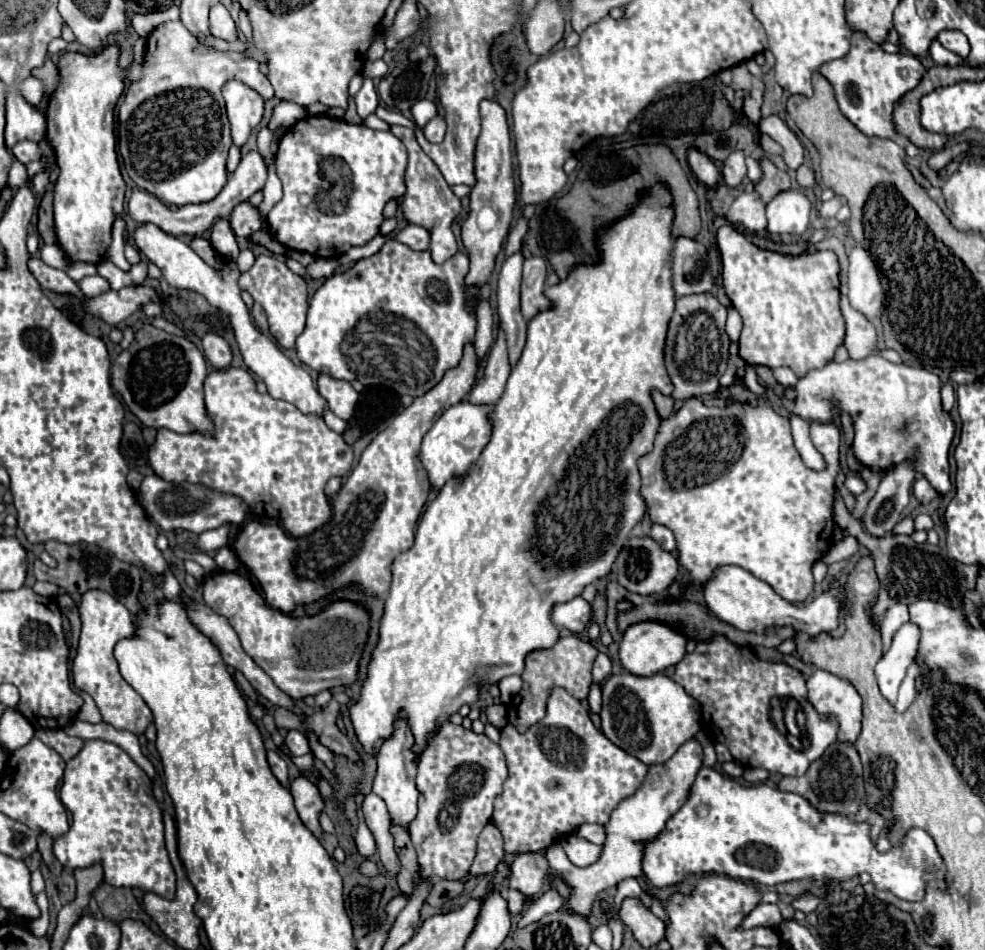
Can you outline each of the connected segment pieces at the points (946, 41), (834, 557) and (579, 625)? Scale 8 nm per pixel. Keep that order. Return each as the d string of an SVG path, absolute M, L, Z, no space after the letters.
M945 30L937 36L937 42L941 42L941 46L945 46L947 50L955 52L961 58L969 56L969 42L965 38L965 34L961 34L959 30Z
M847 536L841 542L833 542L833 546L829 546L829 550L821 556L821 562L823 564L835 564L835 562L851 558L857 550L859 550L859 542L851 536Z
M577 596L569 602L561 602L561 604L553 606L551 618L557 626L563 626L569 632L577 634L591 622L591 608L581 596Z

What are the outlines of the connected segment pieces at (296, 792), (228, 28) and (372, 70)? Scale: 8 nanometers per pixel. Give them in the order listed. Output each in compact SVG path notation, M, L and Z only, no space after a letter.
M297 776L291 782L291 794L295 798L295 808L301 822L313 832L315 838L321 838L323 830L319 824L319 814L323 812L325 804L317 790L317 784L307 776Z
M223 4L213 6L211 14L209 14L209 22L211 22L211 34L215 38L223 38L223 40L237 40L237 28L235 22L229 14L229 10Z
M375 60L375 62L367 62L365 64L365 72L371 78L383 78L387 74L387 64L383 60Z

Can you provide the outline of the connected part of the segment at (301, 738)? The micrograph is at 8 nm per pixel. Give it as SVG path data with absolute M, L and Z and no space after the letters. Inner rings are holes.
M289 730L289 732L287 732L287 736L285 736L285 742L287 742L289 750L291 750L293 754L297 754L297 756L301 756L301 754L307 754L307 752L309 752L307 738L305 738L305 734L303 734L303 732L299 732L299 730Z

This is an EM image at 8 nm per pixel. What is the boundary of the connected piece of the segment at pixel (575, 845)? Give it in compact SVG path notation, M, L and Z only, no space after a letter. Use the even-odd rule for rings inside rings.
M569 834L567 838L560 841L560 844L563 846L569 860L579 868L591 866L601 856L601 844L591 844L587 840L577 838L575 834Z

